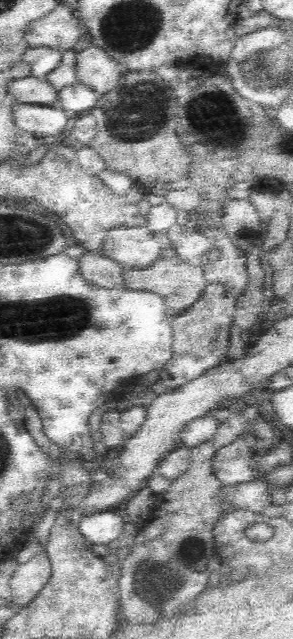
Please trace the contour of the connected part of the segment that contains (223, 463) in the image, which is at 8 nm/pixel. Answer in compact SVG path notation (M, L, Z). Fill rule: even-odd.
M243 436L221 447L211 463L214 475L223 485L236 485L254 477L252 445Z

